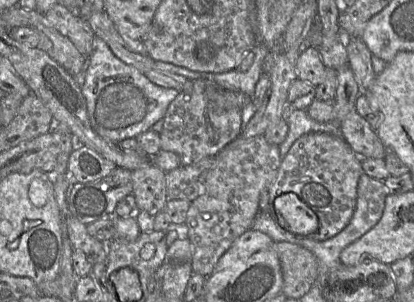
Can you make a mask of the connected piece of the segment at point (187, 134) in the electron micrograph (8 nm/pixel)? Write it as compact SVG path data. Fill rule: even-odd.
M205 79L187 81L168 106L163 119L164 126L159 133L161 150L176 153L180 157L181 166L188 166L208 156L217 155L242 131L242 110L213 109L206 96L207 86L218 85Z

